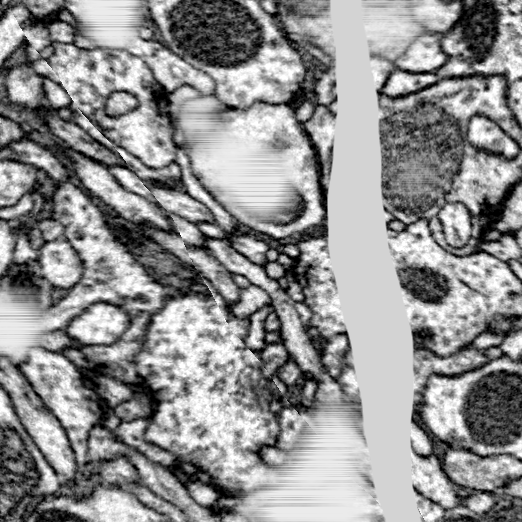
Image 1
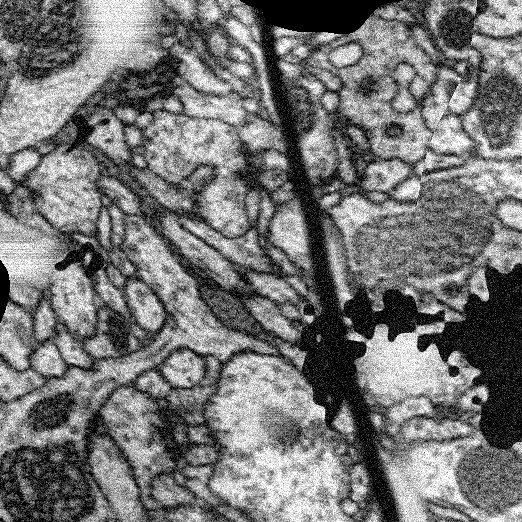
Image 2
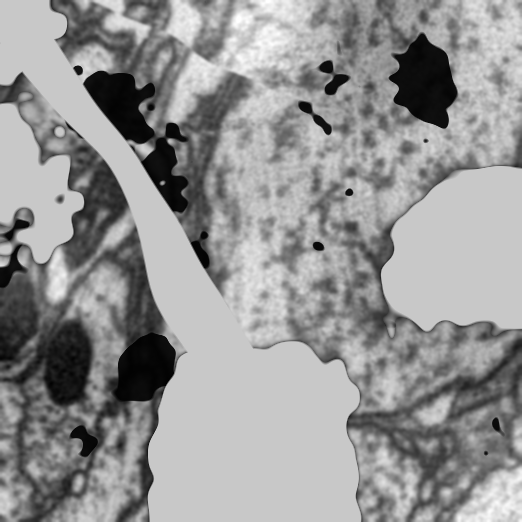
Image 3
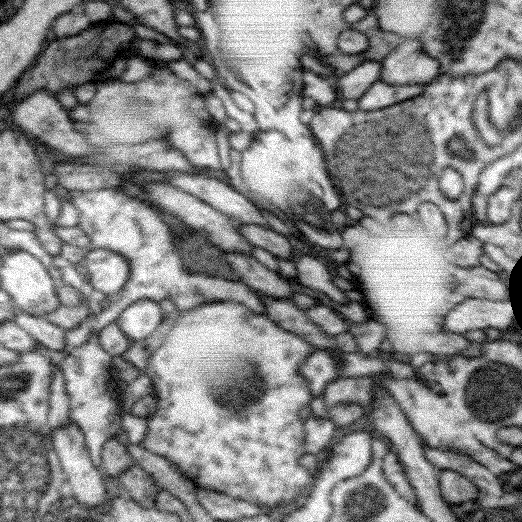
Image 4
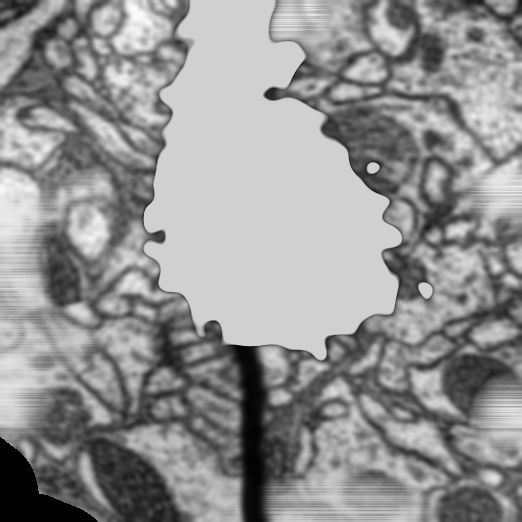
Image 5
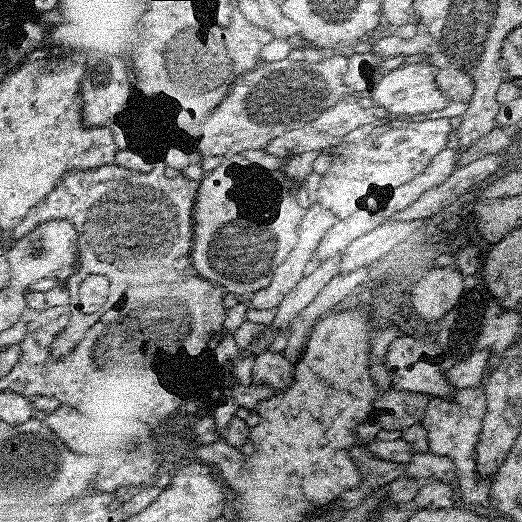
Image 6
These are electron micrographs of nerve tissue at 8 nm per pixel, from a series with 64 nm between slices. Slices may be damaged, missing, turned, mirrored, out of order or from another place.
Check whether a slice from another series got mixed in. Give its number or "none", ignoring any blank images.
3

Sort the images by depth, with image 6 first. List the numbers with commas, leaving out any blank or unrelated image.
6, 5, 1, 2, 4

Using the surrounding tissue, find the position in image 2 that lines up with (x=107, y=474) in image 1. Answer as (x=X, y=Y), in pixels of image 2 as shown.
(x=166, y=513)

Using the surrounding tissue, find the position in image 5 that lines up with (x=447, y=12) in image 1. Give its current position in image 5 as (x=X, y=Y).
(x=398, y=31)

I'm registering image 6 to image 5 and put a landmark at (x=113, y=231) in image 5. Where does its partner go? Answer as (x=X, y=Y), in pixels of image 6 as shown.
(x=410, y=299)

